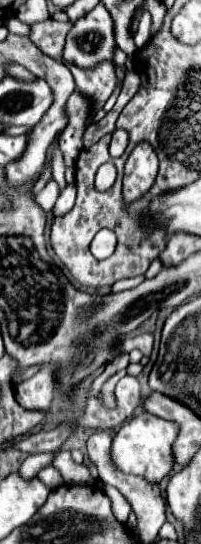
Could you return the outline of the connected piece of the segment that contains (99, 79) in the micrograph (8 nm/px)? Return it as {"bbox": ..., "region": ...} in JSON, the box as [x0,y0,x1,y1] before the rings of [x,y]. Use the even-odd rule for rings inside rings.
{"bbox":[71,63,117,113],"region":[[[101,63],[95,71],[83,71],[77,67],[71,67],[77,91],[85,93],[93,101],[93,113],[103,107],[103,103],[109,99],[109,95],[117,85],[113,67],[115,67],[113,63]]]}

